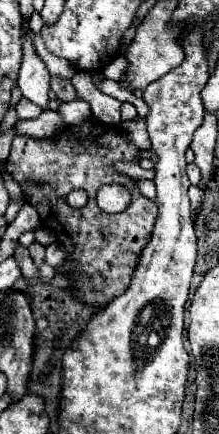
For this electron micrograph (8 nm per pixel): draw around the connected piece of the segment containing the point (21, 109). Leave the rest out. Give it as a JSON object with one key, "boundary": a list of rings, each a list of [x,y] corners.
{"boundary":[[[21,99],[19,101],[19,105],[17,105],[17,119],[19,121],[25,121],[25,119],[35,119],[35,117],[39,117],[41,115],[41,107],[39,105],[35,105],[35,103],[31,103],[29,99]]]}

